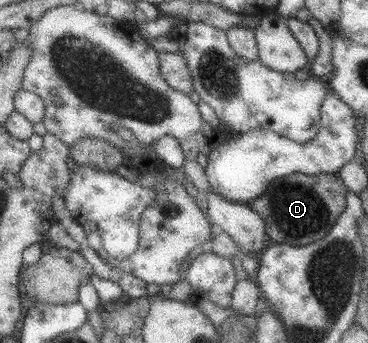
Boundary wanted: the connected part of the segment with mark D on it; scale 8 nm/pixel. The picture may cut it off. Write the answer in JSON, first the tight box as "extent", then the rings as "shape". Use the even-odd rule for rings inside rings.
{"extent":[248,172,347,246],"shape":[[[301,172],[275,178],[256,200],[248,201],[248,208],[264,218],[266,234],[276,243],[304,246],[322,238],[336,222],[345,206],[347,188],[339,174],[307,175]]]}

